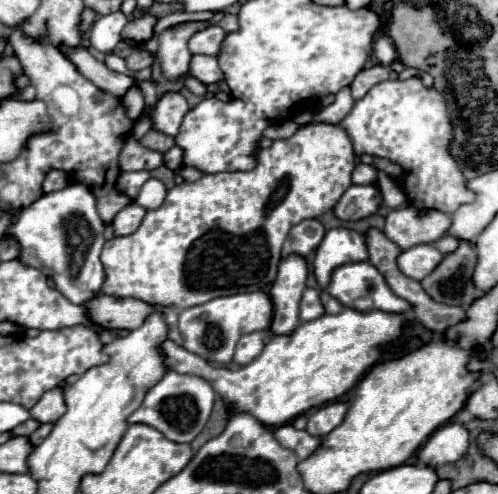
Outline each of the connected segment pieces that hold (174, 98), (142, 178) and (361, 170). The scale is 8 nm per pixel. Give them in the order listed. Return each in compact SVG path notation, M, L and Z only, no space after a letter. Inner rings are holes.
M166 93L152 111L154 129L162 131L166 135L176 135L182 125L182 119L188 111L190 111L190 107L180 93Z
M122 171L120 177L118 177L118 181L116 181L116 187L118 187L122 193L130 195L132 199L136 199L140 187L142 187L148 179L150 179L150 173L148 173L148 171L132 171L132 173Z
M360 163L354 173L352 173L352 183L358 183L358 185L370 185L370 183L376 183L378 181L378 171L372 167L372 165L364 165Z

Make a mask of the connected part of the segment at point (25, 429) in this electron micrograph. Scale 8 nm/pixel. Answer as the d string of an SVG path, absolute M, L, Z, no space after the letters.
M28 419L28 421L24 421L22 425L18 425L14 431L12 431L12 437L18 437L18 435L22 435L22 437L28 437L30 433L34 433L38 429L38 423L34 421L34 419Z

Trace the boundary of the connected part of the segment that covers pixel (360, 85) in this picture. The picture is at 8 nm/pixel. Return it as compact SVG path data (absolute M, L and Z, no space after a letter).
M376 65L376 67L360 71L356 75L356 79L352 81L352 85L350 85L354 101L362 99L370 91L370 87L374 87L376 83L382 83L386 79L388 79L388 67L384 67L384 65Z

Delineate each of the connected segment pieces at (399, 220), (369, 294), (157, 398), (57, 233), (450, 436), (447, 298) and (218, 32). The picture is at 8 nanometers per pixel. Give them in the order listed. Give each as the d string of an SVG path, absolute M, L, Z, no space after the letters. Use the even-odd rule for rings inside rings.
M406 205L394 209L384 217L384 235L400 245L400 249L410 249L422 243L434 243L444 237L452 217L438 209L420 209L416 205Z
M368 261L346 263L346 265L340 265L338 269L334 269L326 291L332 297L336 297L342 305L354 307L358 311L384 311L384 313L398 313L398 315L408 315L412 311L412 305L408 301L396 297L390 291L390 287L386 285L384 277L378 273L378 269L374 265L370 265Z
M168 371L164 375L164 379L150 389L142 407L136 409L128 421L130 423L148 423L148 425L156 427L160 433L164 433L164 437L168 437L170 441L190 443L204 429L206 417L210 417L210 413L212 413L214 397L216 397L216 393L214 393L212 385L208 385L208 381L204 381L202 377Z
M70 183L62 191L54 191L32 203L24 209L14 225L8 231L20 243L20 261L42 261L42 269L48 271L48 277L54 281L56 289L72 303L82 305L100 293L102 283L106 281L104 267L100 263L100 251L104 247L104 223L96 211L96 199L90 189L84 189L80 183Z
M448 423L436 429L436 433L432 433L432 437L418 449L416 461L428 467L458 461L466 453L468 443L470 443L468 431L460 423Z
M462 241L454 253L446 255L444 261L420 281L422 289L438 303L466 307L468 301L480 295L480 291L472 285L474 265L476 253L472 253L472 243Z
M212 25L200 33L194 33L188 41L188 47L194 55L212 55L216 57L220 53L220 45L226 39L226 31L218 25Z

